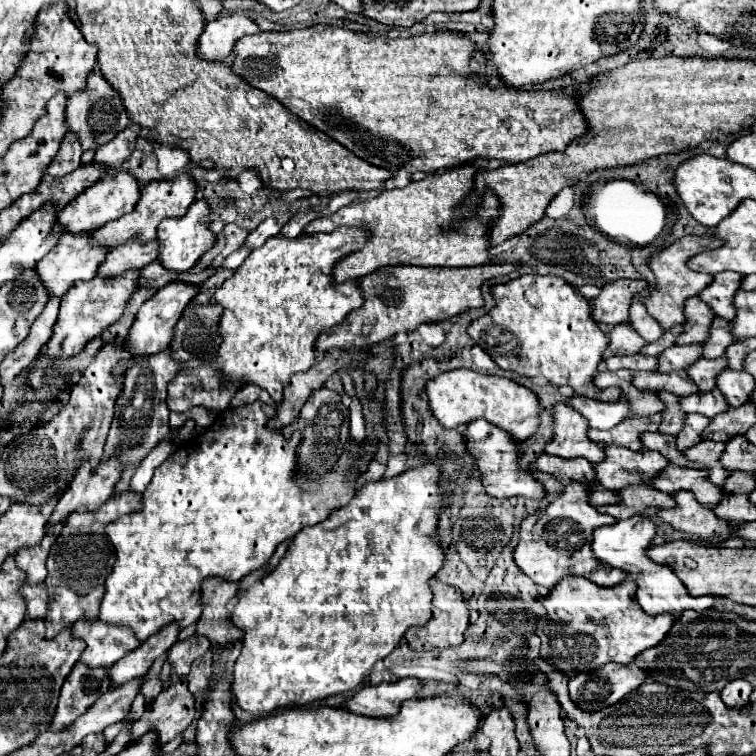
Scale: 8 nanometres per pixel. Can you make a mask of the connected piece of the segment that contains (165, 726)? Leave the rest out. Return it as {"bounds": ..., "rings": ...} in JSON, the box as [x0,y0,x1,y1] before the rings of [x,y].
{"bounds":[133,682,195,744],"rings":[[[175,682],[155,698],[153,710],[145,710],[145,714],[133,724],[133,736],[139,738],[149,730],[157,730],[161,744],[167,744],[181,734],[193,718],[195,698],[189,692],[187,682]]]}

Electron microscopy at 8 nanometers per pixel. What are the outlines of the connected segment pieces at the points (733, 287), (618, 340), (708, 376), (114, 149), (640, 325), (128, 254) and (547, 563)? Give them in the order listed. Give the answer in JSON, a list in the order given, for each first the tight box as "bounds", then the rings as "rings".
[{"bounds":[699,272,741,320],"rings":[[[721,272],[715,274],[715,282],[711,282],[711,286],[707,286],[707,290],[703,290],[699,296],[703,302],[707,302],[713,312],[725,320],[733,320],[735,318],[735,304],[733,298],[739,290],[741,284],[741,274],[735,272]]]},{"bounds":[609,324,647,354],"rings":[[[619,324],[613,328],[613,332],[609,334],[609,350],[613,354],[633,354],[639,352],[641,346],[645,346],[647,342],[627,324]]]},{"bounds":[687,356,727,392],"rings":[[[725,356],[717,358],[717,360],[701,358],[687,370],[687,374],[695,380],[695,384],[701,388],[701,392],[709,392],[715,388],[715,380],[717,380],[715,374],[721,370],[727,370],[727,358]]]},{"bounds":[95,124,141,172],"rings":[[[129,124],[109,144],[105,144],[97,150],[95,162],[107,164],[107,172],[117,172],[121,168],[121,164],[129,158],[129,154],[135,150],[135,140],[137,140],[139,132],[141,132],[141,126]]]},{"bounds":[629,300,665,342],"rings":[[[633,300],[631,304],[631,322],[629,322],[647,342],[655,342],[665,332],[655,318],[649,316],[645,304],[641,300]]]},{"bounds":[99,240,157,276],"rings":[[[157,240],[149,242],[149,246],[137,246],[137,242],[127,242],[125,246],[117,246],[117,250],[111,250],[107,254],[107,260],[99,268],[99,274],[119,276],[127,270],[141,270],[153,260],[157,260]]]},{"bounds":[515,482,625,588],"rings":[[[569,482],[565,486],[565,492],[549,504],[545,510],[539,510],[537,514],[531,514],[521,524],[521,542],[515,548],[515,562],[517,566],[539,586],[553,588],[561,578],[565,576],[581,576],[591,580],[597,586],[617,586],[617,582],[625,580],[625,572],[617,568],[603,566],[601,560],[595,558],[589,538],[593,538],[593,530],[597,526],[609,526],[617,522],[609,514],[597,512],[589,504],[589,488],[579,482]]]}]

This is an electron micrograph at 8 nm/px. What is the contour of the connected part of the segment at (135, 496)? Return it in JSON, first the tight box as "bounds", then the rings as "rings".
{"bounds":[47,492,141,638],"rings":[[[121,492],[119,496],[113,496],[105,502],[105,506],[101,506],[101,510],[95,510],[93,514],[89,514],[89,510],[77,510],[77,514],[71,514],[67,518],[67,524],[63,526],[61,534],[57,536],[55,544],[49,552],[49,558],[47,558],[47,588],[49,588],[49,610],[51,614],[47,614],[47,638],[55,638],[63,628],[67,626],[73,626],[81,614],[89,614],[89,616],[97,616],[97,610],[99,610],[99,604],[101,604],[101,594],[105,594],[105,578],[109,574],[109,570],[113,570],[113,544],[109,542],[109,538],[105,538],[105,524],[101,522],[113,522],[117,520],[121,514],[125,512],[133,512],[133,510],[141,510],[141,494],[139,492]]]}

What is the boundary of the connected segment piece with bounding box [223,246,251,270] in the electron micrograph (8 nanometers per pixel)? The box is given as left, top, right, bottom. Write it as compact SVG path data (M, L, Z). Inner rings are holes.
M243 246L243 248L239 248L239 250L235 250L231 256L227 256L227 258L225 258L223 268L233 268L233 270L237 270L249 254L251 254L251 250L245 250L245 246Z

